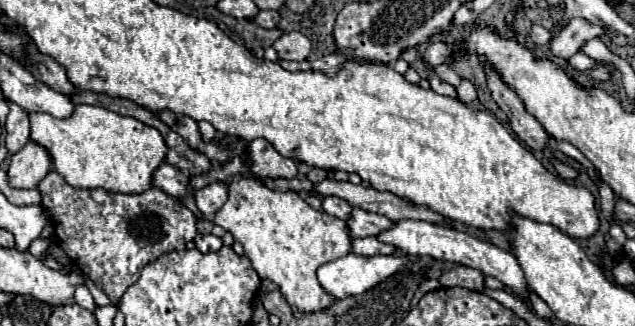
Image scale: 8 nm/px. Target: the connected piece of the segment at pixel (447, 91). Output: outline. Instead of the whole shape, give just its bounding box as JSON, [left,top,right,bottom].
[430,68,456,98]

